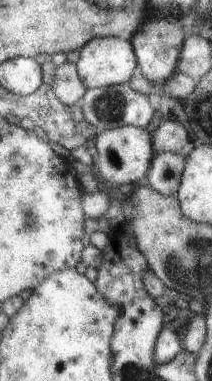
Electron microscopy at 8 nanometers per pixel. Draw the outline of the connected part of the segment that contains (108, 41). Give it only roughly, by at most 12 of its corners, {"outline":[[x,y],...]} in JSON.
{"outline":[[96,38],[80,53],[89,89],[127,84],[140,67],[134,43]]}

